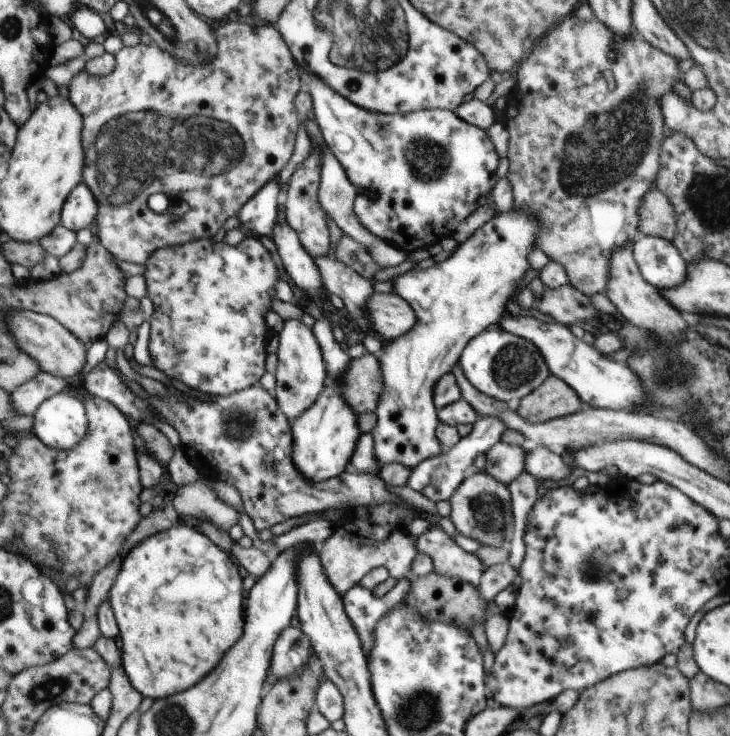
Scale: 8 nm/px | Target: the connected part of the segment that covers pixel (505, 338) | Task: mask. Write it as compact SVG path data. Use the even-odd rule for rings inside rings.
M498 327L488 328L469 340L458 363L464 376L479 391L509 405L515 405L534 392L551 375L542 353L533 342Z

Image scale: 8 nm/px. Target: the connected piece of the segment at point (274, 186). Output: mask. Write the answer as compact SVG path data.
M280 176L264 184L237 212L240 225L258 236L272 238L272 228L277 222Z

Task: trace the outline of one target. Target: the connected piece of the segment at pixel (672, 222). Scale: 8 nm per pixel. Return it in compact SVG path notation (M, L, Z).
M652 186L652 190L644 194L637 211L640 234L673 240L677 230L676 212L664 192Z

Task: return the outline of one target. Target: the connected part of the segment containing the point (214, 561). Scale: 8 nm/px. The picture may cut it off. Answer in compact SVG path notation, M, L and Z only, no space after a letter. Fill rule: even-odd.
M183 522L142 540L126 554L108 599L118 625L124 672L143 697L156 700L192 688L242 638L246 599L242 574L227 551Z

